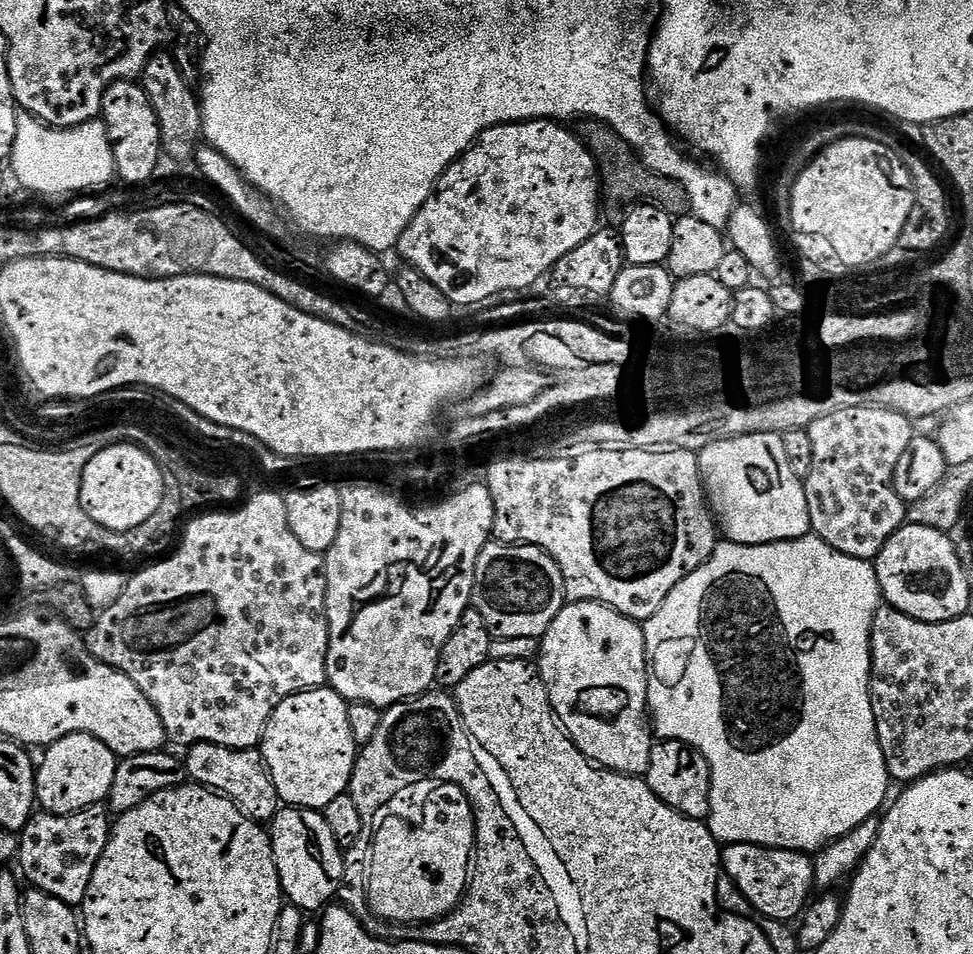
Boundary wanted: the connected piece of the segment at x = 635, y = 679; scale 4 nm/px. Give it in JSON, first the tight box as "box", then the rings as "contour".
{"box":[538,600,654,777],"contour":[[[585,600],[565,603],[540,640],[538,667],[560,727],[584,757],[612,772],[643,777],[650,766],[654,743],[648,711],[648,659],[643,627],[605,604]]]}

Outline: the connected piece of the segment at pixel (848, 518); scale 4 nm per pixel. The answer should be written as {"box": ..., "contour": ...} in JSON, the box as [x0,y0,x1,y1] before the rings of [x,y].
{"box":[802,406,913,561],"contour":[[[840,406],[825,411],[807,430],[814,446],[814,462],[810,466],[810,474],[803,477],[802,483],[806,506],[810,510],[811,531],[819,540],[850,558],[875,561],[882,546],[890,542],[892,535],[904,527],[908,519],[906,502],[894,486],[894,474],[902,454],[906,454],[906,446],[910,446],[912,441],[913,421],[907,420],[902,414],[894,414],[894,410]]]}

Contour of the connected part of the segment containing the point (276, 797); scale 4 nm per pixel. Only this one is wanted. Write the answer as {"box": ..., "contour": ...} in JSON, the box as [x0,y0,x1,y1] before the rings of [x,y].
{"box":[187,744,282,825],"contour":[[[193,744],[187,752],[187,775],[202,787],[219,792],[227,800],[235,802],[257,824],[267,825],[280,811],[282,801],[272,775],[264,765],[263,751],[254,748],[227,748],[217,744]]]}

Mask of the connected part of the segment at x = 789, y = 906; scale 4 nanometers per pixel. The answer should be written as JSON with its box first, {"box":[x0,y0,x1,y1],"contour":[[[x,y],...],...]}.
{"box":[722,844,816,921],"contour":[[[760,844],[727,845],[722,852],[722,868],[727,876],[734,878],[753,909],[772,920],[795,921],[809,903],[816,883],[811,855],[785,848],[764,848]]]}

